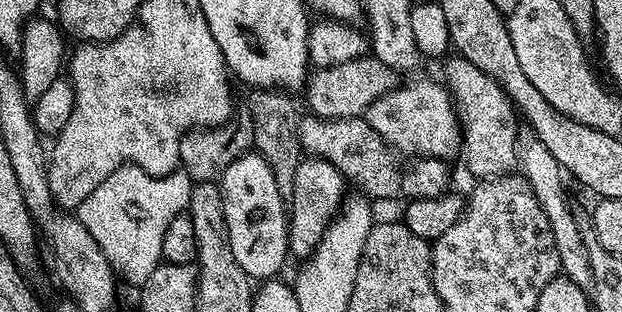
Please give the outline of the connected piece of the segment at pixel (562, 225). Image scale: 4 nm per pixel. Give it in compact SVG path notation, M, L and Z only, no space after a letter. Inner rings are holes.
M521 128L517 131L517 161L521 166L520 175L529 181L533 194L539 200L539 204L550 222L554 245L558 252L559 264L564 277L579 284L580 287L588 289L592 285L590 257L587 256L585 241L582 240L581 226L578 225L575 216L569 206L569 198L565 195L566 175L563 173L561 165L543 148L543 140L535 136L535 132L528 128Z

